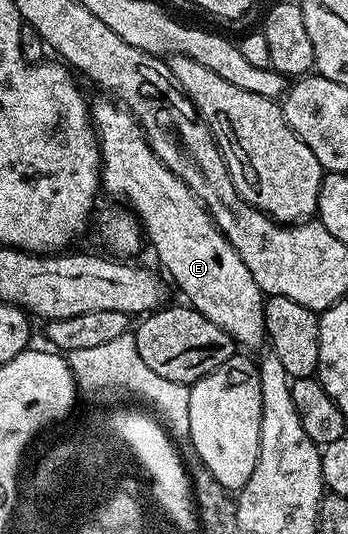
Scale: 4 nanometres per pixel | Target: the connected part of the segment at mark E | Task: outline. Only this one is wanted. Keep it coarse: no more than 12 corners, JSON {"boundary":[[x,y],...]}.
{"boundary":[[91,102],[121,193],[187,304],[241,346],[266,294],[131,113]]}

